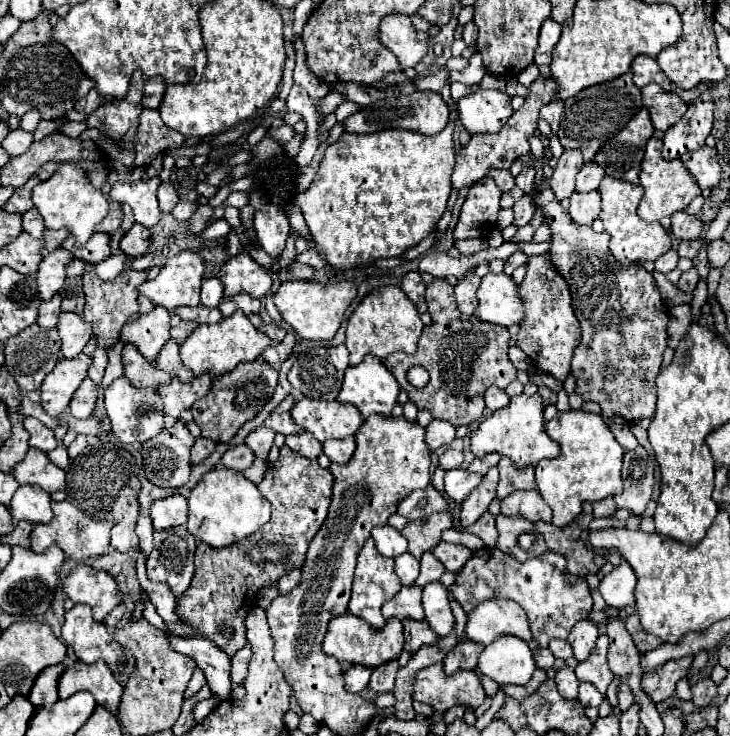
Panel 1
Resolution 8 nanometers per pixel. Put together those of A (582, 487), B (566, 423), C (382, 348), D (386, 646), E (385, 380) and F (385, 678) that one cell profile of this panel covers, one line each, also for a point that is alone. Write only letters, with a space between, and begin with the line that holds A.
A B
C
D
E
F

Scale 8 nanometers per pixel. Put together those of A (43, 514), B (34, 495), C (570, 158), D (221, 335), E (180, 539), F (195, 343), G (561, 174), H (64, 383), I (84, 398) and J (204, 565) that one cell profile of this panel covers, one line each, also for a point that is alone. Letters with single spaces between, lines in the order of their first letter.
A B
C G
D F
E
H
I
J

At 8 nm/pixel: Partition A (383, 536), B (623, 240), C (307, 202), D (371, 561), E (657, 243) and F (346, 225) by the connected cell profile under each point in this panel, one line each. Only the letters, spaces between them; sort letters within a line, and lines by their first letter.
A
B E
C F
D

